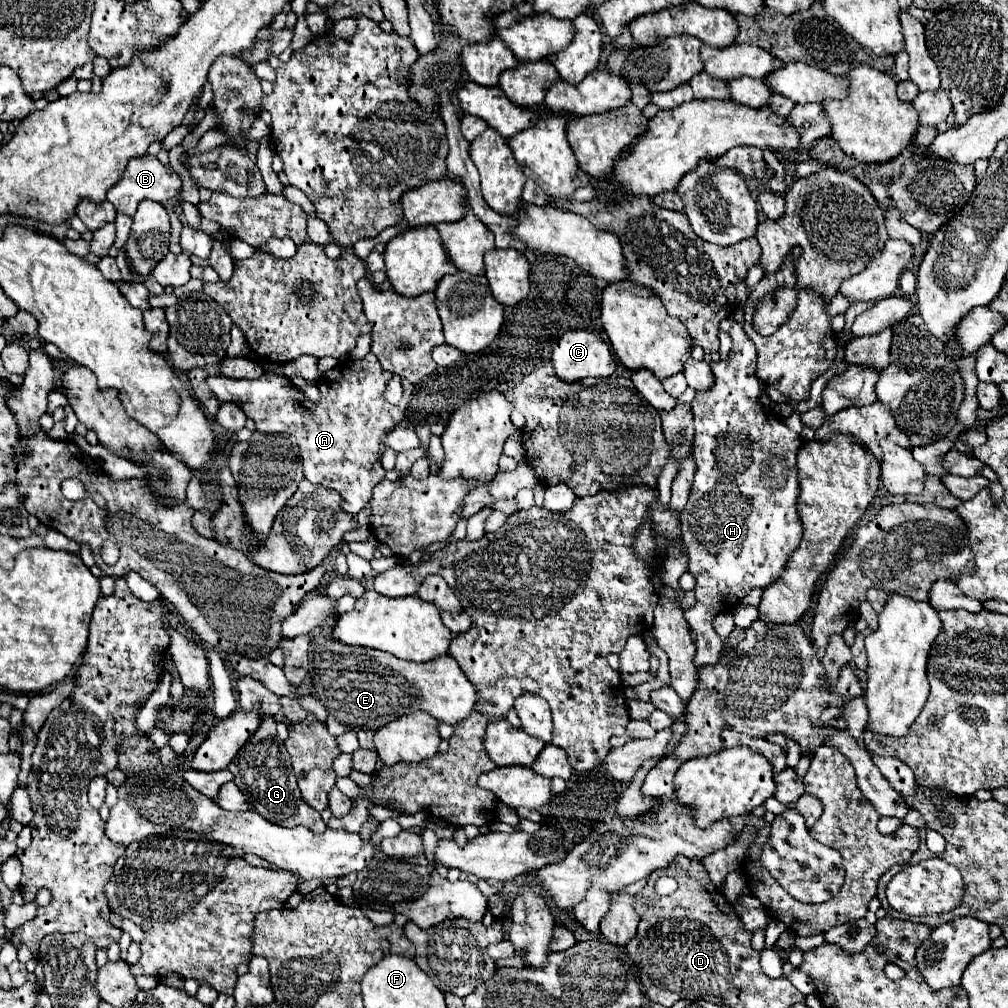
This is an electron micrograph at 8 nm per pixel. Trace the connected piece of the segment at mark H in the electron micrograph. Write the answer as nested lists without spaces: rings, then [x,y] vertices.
[[[733,318],[729,336],[733,340],[733,356],[721,358],[719,362],[711,362],[715,386],[711,390],[697,392],[691,404],[695,416],[693,458],[697,462],[697,472],[689,500],[681,510],[681,532],[689,552],[687,570],[695,576],[695,604],[685,610],[685,620],[689,620],[689,626],[695,632],[697,666],[715,664],[723,652],[725,642],[713,630],[715,614],[739,604],[741,598],[745,598],[753,588],[765,588],[773,580],[777,580],[787,564],[787,558],[799,546],[803,536],[801,518],[797,514],[799,482],[795,470],[797,450],[803,440],[799,434],[787,428],[773,412],[767,412],[763,406],[759,406],[757,398],[763,394],[763,384],[755,376],[757,348]]]

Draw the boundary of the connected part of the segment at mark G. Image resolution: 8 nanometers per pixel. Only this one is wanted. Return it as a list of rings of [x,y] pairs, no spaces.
[[[263,716],[263,722],[259,726],[259,730],[249,738],[249,742],[241,748],[237,758],[251,758],[253,754],[259,752],[263,754],[261,758],[267,760],[267,770],[265,776],[235,776],[233,782],[237,784],[237,788],[241,788],[241,792],[245,792],[245,796],[249,796],[249,802],[253,804],[253,810],[261,816],[265,816],[265,820],[273,822],[273,824],[281,824],[281,826],[297,826],[303,824],[313,832],[325,832],[327,826],[323,822],[323,818],[319,816],[317,810],[309,808],[305,804],[305,800],[301,800],[301,790],[297,788],[297,780],[293,776],[291,770],[291,760],[289,760],[289,752],[283,744],[283,740],[279,740],[277,730],[275,730],[275,720],[271,716]]]

